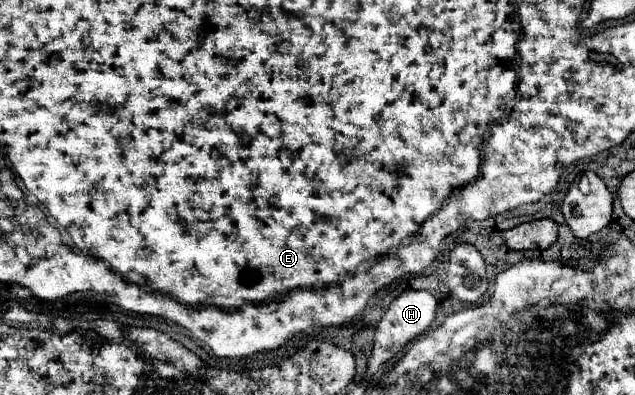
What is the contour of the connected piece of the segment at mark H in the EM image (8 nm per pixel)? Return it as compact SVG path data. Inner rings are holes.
M407 289L399 297L395 297L391 301L389 309L385 311L383 319L377 325L373 355L369 357L369 371L375 373L383 363L391 361L397 353L401 353L409 341L425 335L433 327L435 317L437 317L437 301L435 301L435 297L429 291Z

